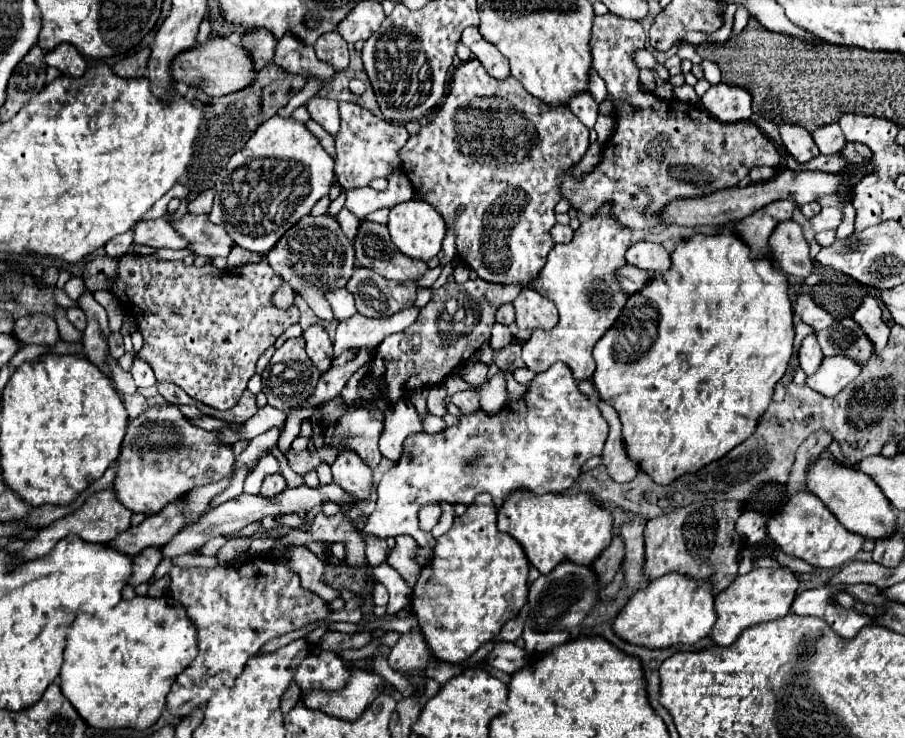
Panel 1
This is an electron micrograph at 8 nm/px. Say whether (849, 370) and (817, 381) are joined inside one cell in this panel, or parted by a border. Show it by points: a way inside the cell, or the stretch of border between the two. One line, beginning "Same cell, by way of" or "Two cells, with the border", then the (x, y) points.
Same cell, by way of (833, 371)

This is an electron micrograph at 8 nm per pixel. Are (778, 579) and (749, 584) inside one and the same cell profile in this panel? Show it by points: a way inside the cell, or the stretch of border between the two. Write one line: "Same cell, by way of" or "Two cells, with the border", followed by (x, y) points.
Same cell, by way of (756, 587), (748, 589)

